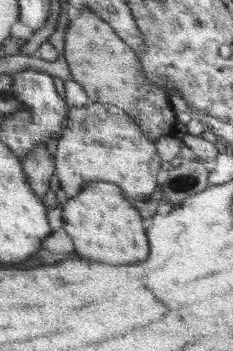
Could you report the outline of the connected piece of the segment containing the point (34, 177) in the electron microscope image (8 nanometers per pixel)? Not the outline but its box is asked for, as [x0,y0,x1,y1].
[23,142,55,198]

